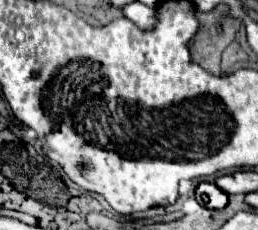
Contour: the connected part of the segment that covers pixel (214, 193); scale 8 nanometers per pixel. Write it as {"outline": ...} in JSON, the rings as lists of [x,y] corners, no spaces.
{"outline":[[[202,182],[198,184],[196,188],[196,200],[200,206],[204,208],[214,208],[214,210],[220,210],[228,204],[228,194],[222,192],[216,184],[208,184],[208,182]]]}

